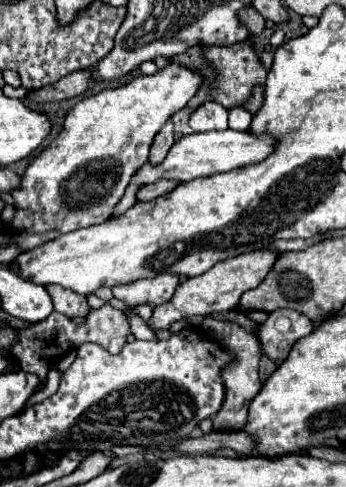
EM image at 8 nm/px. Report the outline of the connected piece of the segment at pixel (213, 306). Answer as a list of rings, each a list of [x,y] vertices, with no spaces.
[[[271,249],[253,251],[253,253],[247,253],[247,255],[231,257],[227,261],[219,261],[209,271],[205,271],[197,277],[187,277],[185,281],[181,281],[181,285],[175,291],[175,297],[173,297],[171,303],[159,305],[159,307],[153,309],[153,317],[151,317],[149,325],[153,329],[167,329],[169,323],[187,319],[191,315],[225,313],[225,311],[235,309],[241,295],[249,289],[255,289],[267,277],[267,273],[273,269],[277,257],[279,257],[279,251],[271,251]]]

